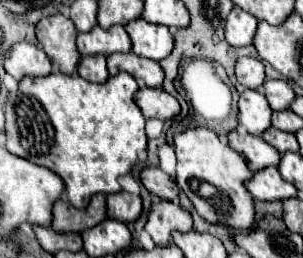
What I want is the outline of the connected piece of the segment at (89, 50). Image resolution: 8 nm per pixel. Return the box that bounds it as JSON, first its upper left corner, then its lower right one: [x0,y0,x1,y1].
[77,26,131,56]

